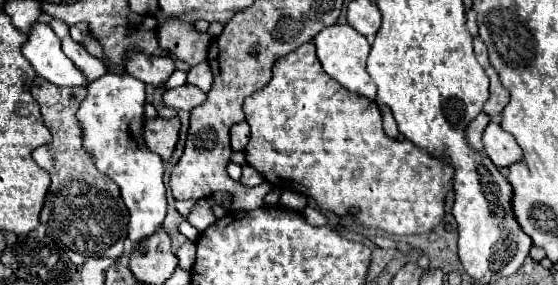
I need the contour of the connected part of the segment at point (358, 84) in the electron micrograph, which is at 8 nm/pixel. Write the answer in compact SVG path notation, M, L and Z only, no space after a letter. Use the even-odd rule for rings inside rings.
M335 24L335 26L329 26L323 32L319 32L313 38L313 42L317 46L317 58L321 60L323 70L333 80L337 80L343 88L347 88L347 90L351 90L355 94L361 94L361 96L367 96L369 100L375 100L377 86L375 86L373 78L365 70L365 62L367 62L367 56L369 56L369 42L367 42L367 38L363 34L359 34L349 24Z

